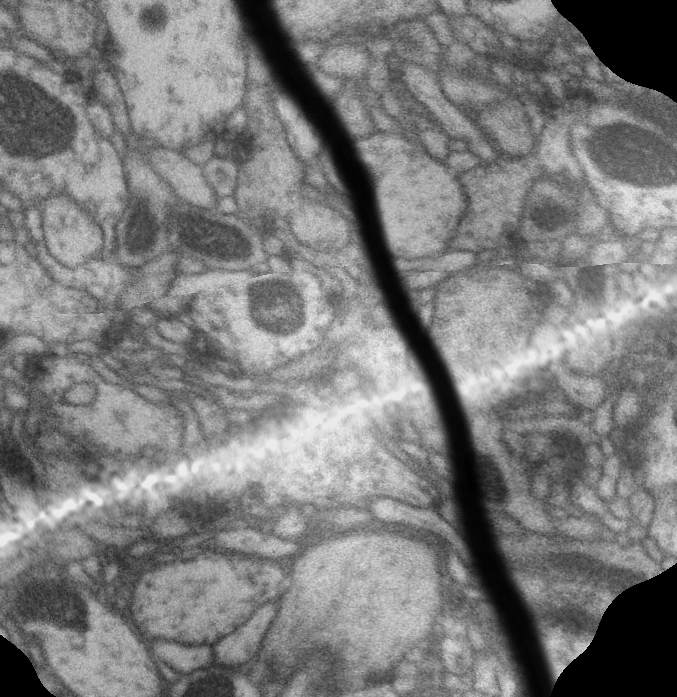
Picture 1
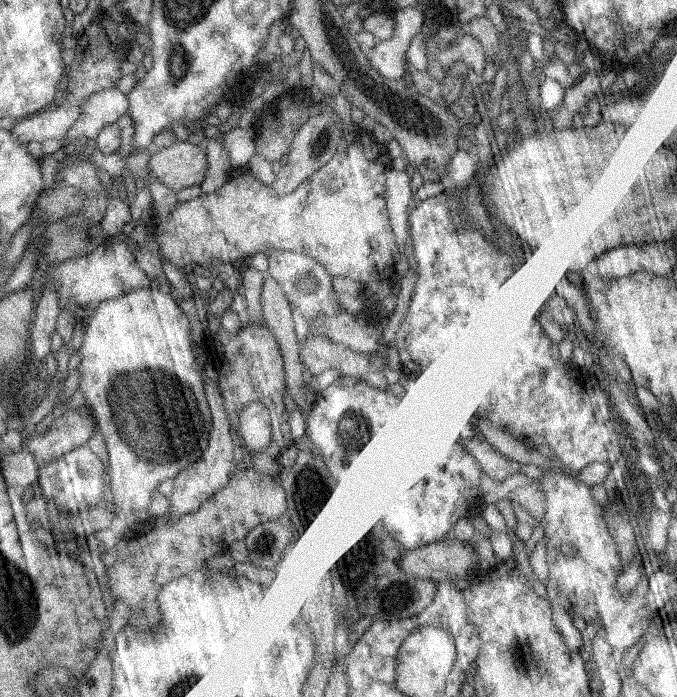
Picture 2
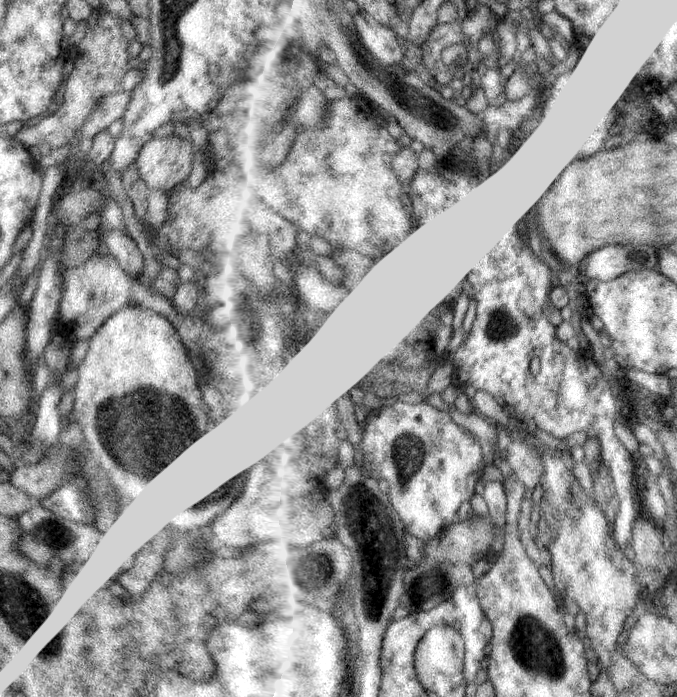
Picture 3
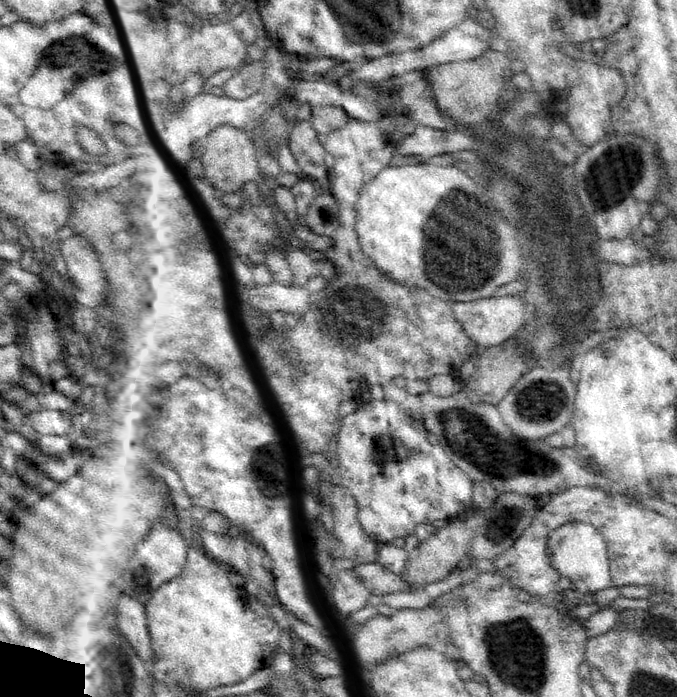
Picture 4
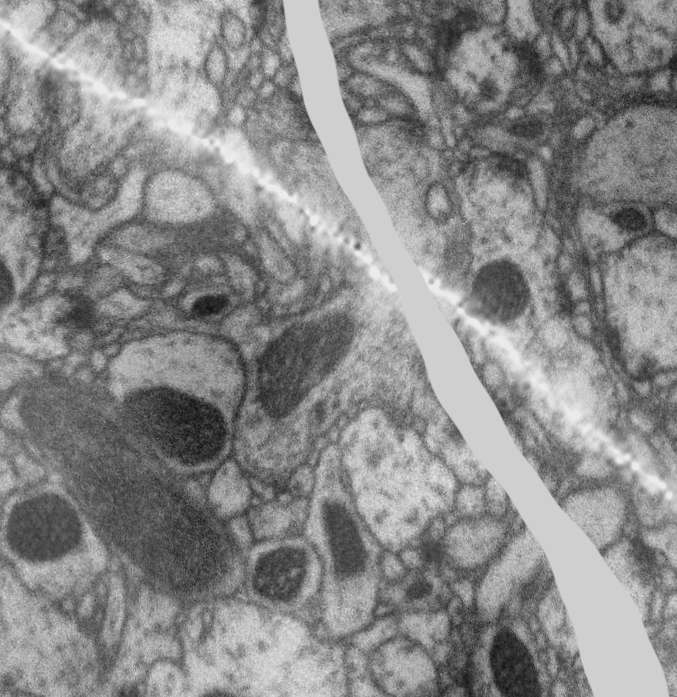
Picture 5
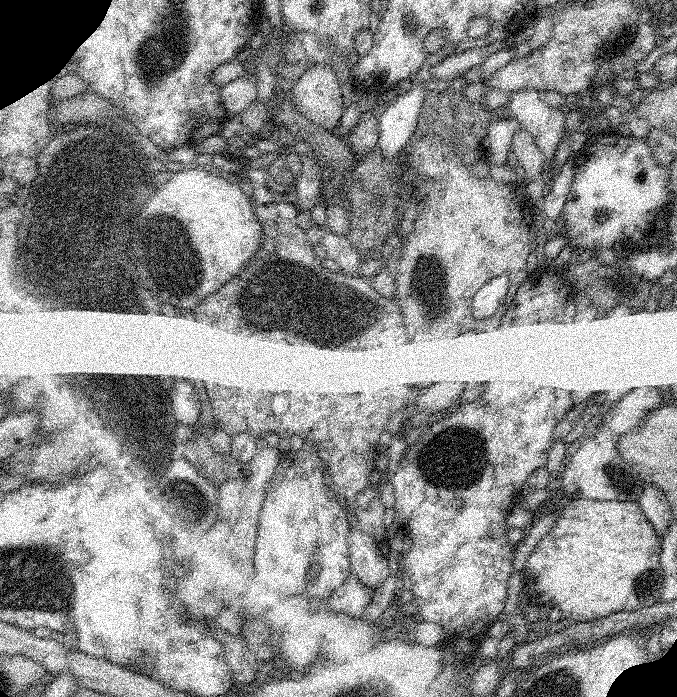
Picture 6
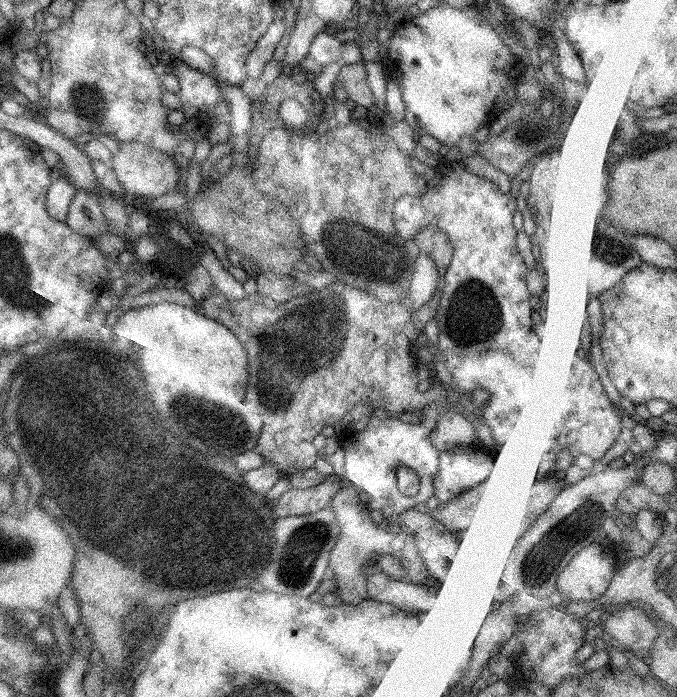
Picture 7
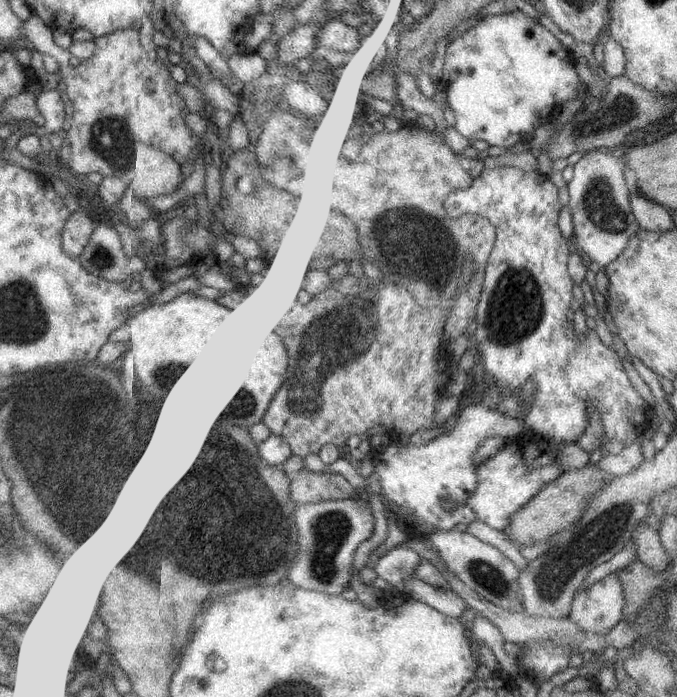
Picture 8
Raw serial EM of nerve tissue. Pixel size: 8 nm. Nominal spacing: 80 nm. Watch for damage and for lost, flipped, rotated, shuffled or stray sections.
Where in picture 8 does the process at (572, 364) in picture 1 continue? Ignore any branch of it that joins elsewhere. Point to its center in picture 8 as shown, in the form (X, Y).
(146, 172)

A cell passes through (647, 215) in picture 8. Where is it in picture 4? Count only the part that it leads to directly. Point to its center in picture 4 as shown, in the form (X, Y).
(131, 615)

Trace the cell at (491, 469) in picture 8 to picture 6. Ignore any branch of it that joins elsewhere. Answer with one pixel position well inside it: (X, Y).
(351, 597)

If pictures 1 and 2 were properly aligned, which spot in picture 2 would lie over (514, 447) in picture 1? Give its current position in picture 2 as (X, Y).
(288, 151)

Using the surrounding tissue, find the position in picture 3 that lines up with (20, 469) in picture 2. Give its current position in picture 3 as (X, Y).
(17, 496)

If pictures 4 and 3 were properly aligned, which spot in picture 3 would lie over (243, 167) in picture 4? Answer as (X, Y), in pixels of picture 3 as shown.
(163, 184)

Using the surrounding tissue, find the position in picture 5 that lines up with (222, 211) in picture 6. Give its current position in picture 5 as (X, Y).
(194, 358)

